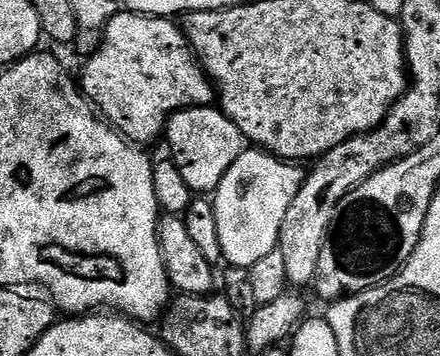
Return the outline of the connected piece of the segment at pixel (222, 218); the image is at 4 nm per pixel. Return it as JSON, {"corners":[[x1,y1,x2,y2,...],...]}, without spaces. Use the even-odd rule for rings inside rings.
{"corners":[[258,147,245,148,226,171,212,199,218,215,218,237,224,261,229,266,252,268,264,256,277,250,287,208,306,177,303,166,284,162]]}

